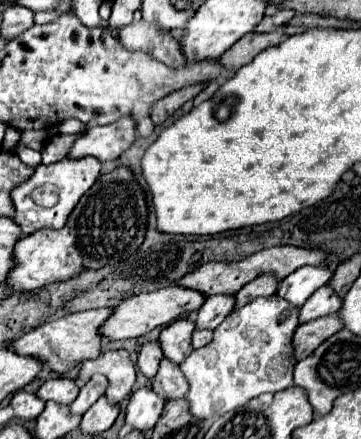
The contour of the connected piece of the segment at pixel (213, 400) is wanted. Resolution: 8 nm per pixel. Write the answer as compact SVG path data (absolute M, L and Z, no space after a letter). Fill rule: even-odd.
M279 296L255 298L233 310L213 330L213 340L203 348L193 350L179 366L189 382L185 398L189 400L191 414L201 420L219 418L247 404L251 398L289 388L293 384L293 332L297 326L299 308Z

